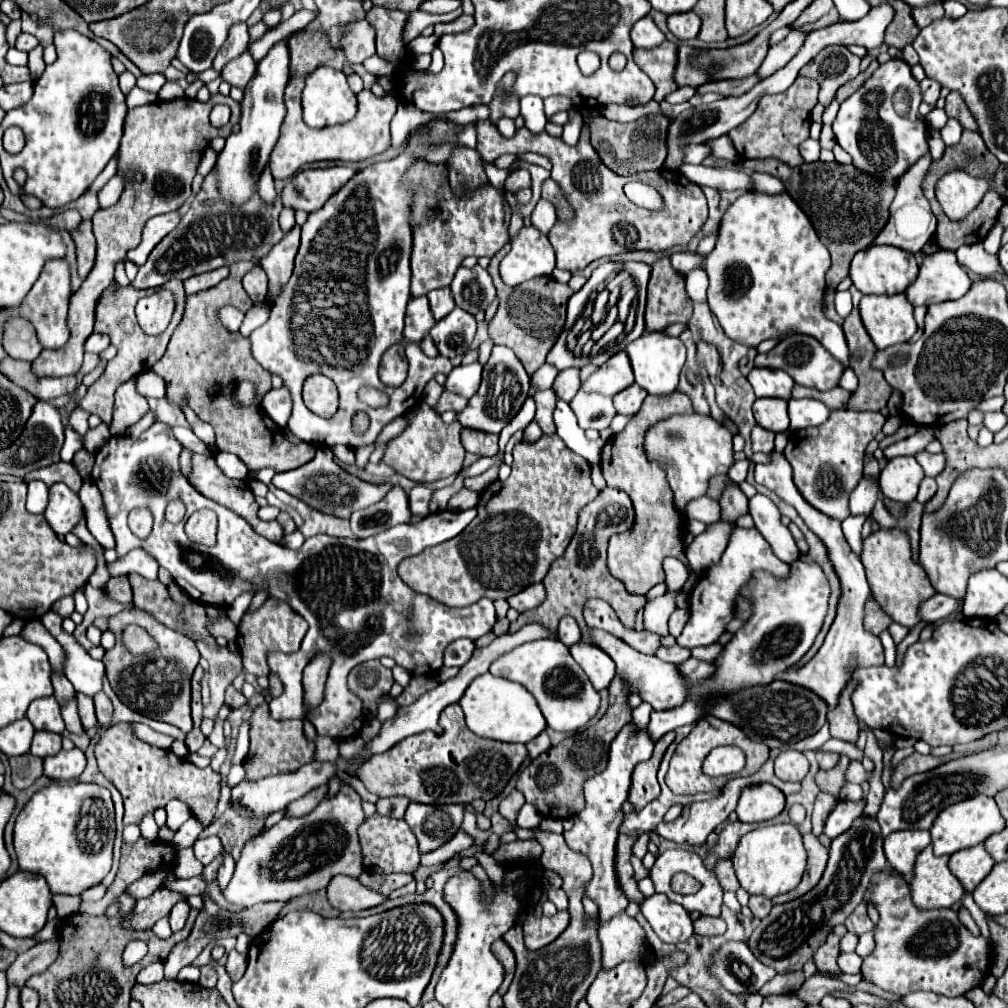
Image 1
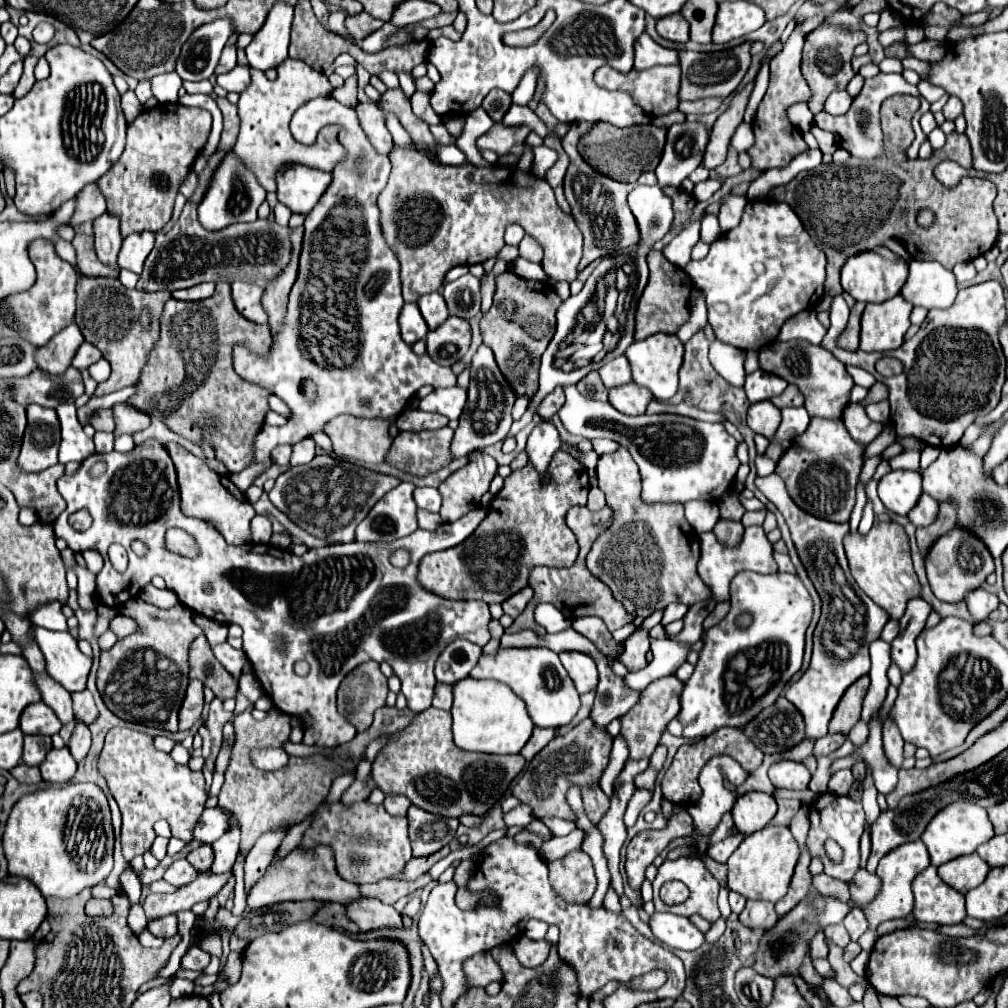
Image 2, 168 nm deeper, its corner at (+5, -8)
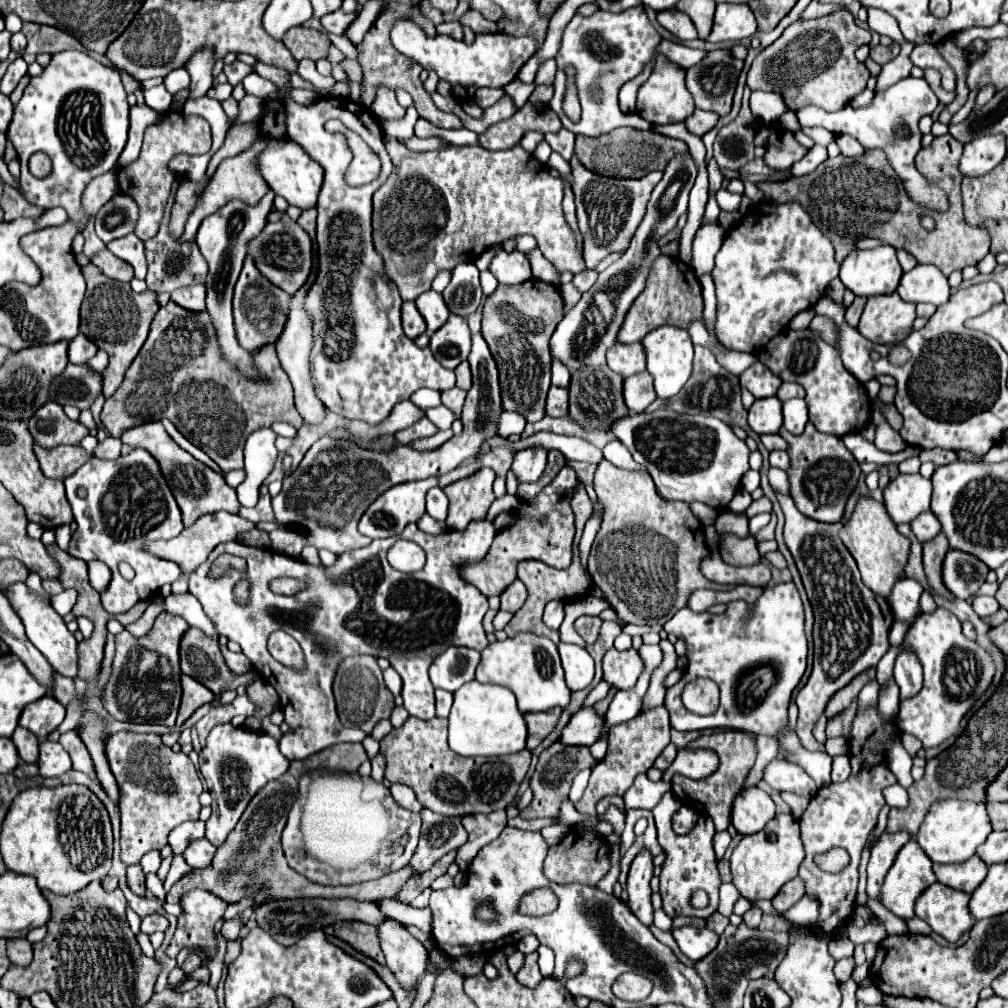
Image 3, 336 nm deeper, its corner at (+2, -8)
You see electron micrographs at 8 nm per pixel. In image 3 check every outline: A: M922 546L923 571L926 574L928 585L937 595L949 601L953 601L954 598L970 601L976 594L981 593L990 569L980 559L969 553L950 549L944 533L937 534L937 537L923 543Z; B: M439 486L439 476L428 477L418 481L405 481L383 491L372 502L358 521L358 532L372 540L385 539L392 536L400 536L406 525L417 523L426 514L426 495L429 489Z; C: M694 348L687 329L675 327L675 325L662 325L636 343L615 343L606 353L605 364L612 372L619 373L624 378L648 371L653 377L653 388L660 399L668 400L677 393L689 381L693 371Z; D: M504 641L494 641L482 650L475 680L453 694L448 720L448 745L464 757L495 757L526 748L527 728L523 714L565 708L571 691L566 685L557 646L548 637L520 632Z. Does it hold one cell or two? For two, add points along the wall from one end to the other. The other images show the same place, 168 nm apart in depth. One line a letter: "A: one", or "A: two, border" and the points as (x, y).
A: two, border (949, 548), (942, 561), (942, 579), (946, 589), (954, 597)
B: one
C: two, border (641, 342), (644, 356), (647, 369)
D: two, border (474, 680), (483, 683), (500, 684), (506, 687), (515, 696), (516, 706), (523, 713)

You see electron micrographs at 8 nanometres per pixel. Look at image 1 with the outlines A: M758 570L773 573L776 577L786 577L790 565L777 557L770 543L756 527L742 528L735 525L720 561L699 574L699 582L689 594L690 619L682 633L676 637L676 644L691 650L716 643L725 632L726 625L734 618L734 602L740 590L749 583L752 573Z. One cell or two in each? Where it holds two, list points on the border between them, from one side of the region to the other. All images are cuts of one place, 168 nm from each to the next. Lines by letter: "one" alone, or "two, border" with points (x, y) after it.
A: one

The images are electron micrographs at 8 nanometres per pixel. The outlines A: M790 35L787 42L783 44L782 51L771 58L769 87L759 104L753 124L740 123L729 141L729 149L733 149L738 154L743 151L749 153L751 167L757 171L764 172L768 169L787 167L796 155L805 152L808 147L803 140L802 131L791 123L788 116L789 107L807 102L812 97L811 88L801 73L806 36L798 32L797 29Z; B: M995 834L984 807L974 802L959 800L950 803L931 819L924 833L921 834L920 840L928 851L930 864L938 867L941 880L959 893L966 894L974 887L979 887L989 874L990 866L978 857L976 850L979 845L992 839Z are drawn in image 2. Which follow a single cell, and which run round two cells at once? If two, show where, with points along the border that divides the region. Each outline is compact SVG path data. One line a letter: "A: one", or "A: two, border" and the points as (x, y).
A: two, border (752, 125), (753, 143), (745, 150)
B: two, border (975, 852), (956, 856), (951, 860), (947, 860), (938, 868)

